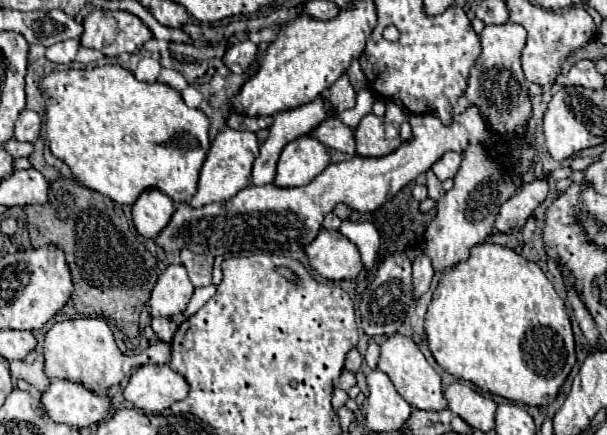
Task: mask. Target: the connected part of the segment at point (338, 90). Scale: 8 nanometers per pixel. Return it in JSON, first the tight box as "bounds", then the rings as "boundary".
{"bounds":[329,73,355,111],"boundary":[[[343,73],[343,75],[337,79],[337,83],[331,87],[331,97],[329,97],[329,101],[333,103],[333,107],[335,107],[337,111],[353,109],[353,105],[355,105],[355,91],[353,91],[353,87],[351,87],[351,83],[349,83],[349,79],[347,79],[345,73]]]}

